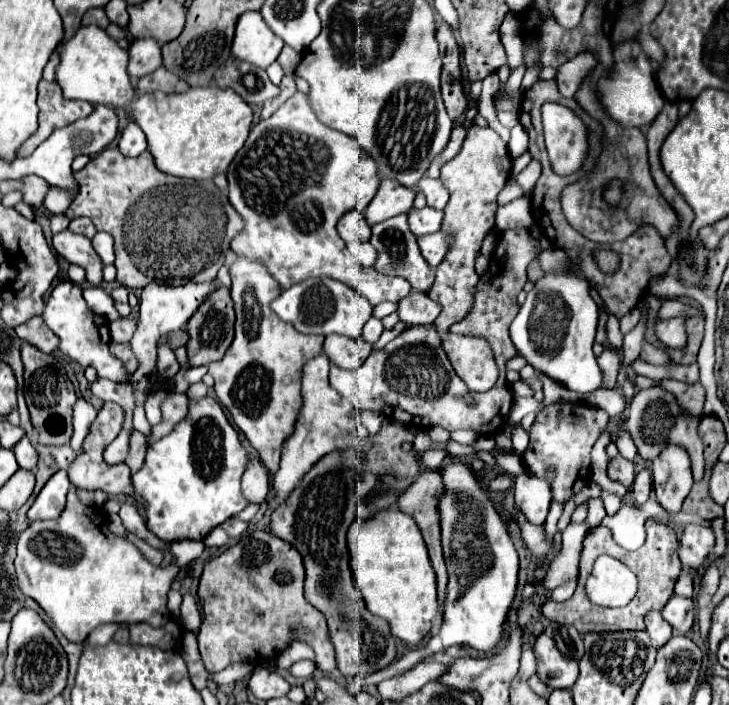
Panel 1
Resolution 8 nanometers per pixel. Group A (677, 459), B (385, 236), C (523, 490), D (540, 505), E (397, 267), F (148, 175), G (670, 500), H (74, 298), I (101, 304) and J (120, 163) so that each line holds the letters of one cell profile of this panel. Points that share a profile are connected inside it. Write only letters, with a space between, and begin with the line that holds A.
A G
B E
C D
F J
H
I

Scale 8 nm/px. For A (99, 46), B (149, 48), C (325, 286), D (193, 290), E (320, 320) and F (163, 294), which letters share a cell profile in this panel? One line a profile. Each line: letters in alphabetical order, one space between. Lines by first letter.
A
B
C E
D F

